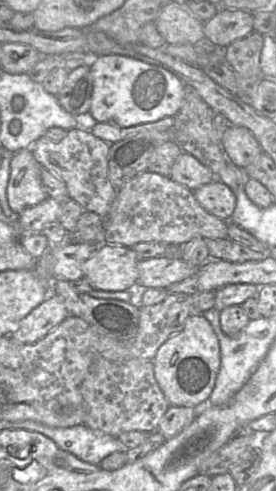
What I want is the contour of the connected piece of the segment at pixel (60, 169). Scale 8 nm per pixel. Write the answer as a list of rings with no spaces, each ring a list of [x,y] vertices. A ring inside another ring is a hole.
[[[87,123],[86,127],[67,130],[66,136],[58,142],[40,137],[30,150],[44,169],[65,182],[69,198],[77,202],[83,210],[94,212],[104,219],[117,196],[117,190],[108,178],[109,148],[110,144],[91,133]]]

